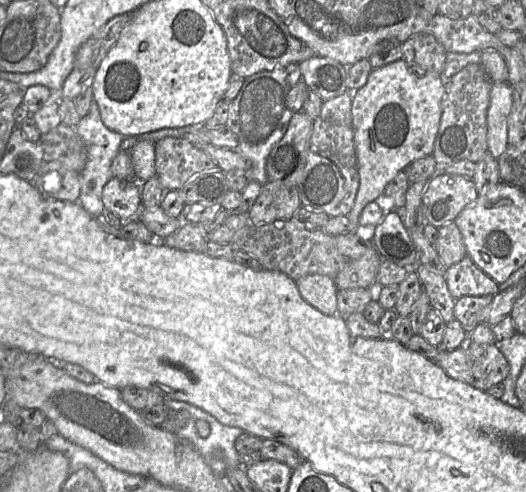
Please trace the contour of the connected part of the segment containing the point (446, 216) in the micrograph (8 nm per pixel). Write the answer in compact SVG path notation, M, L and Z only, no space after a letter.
M437 172L422 195L425 222L436 228L454 221L478 197L472 178Z

